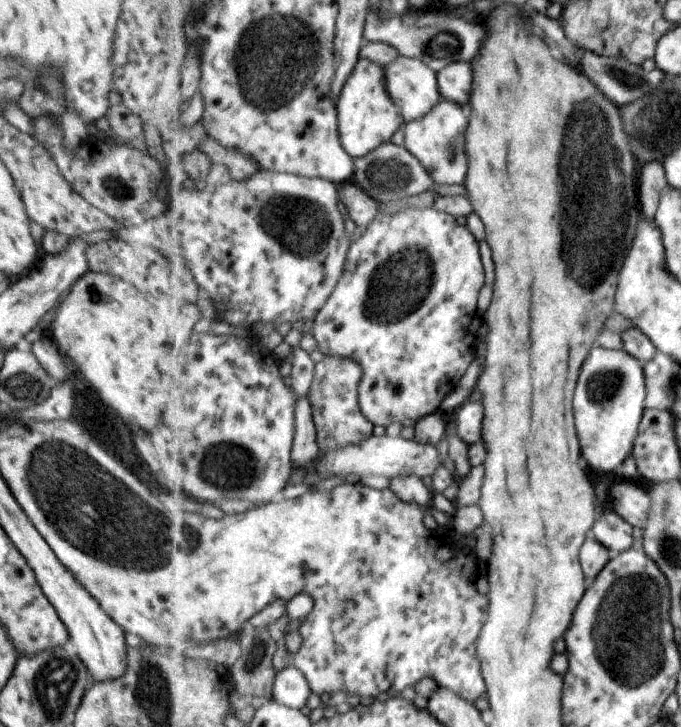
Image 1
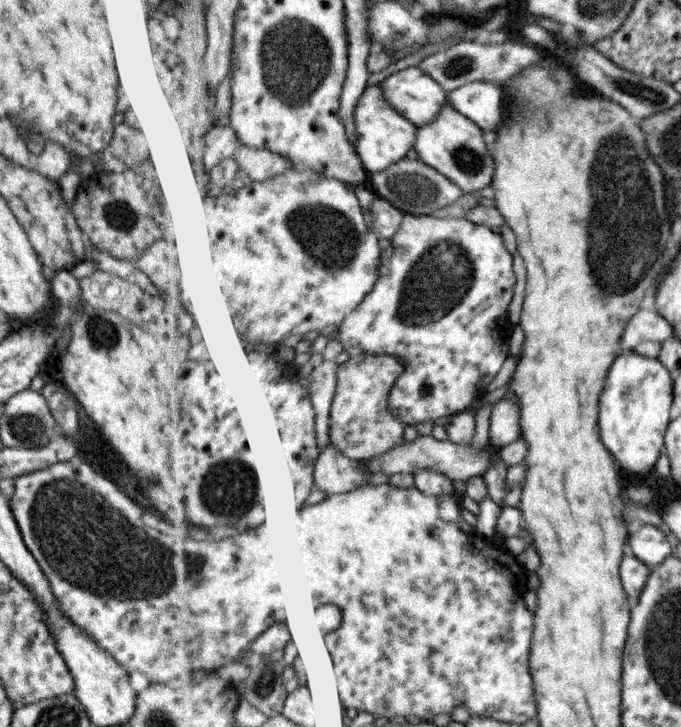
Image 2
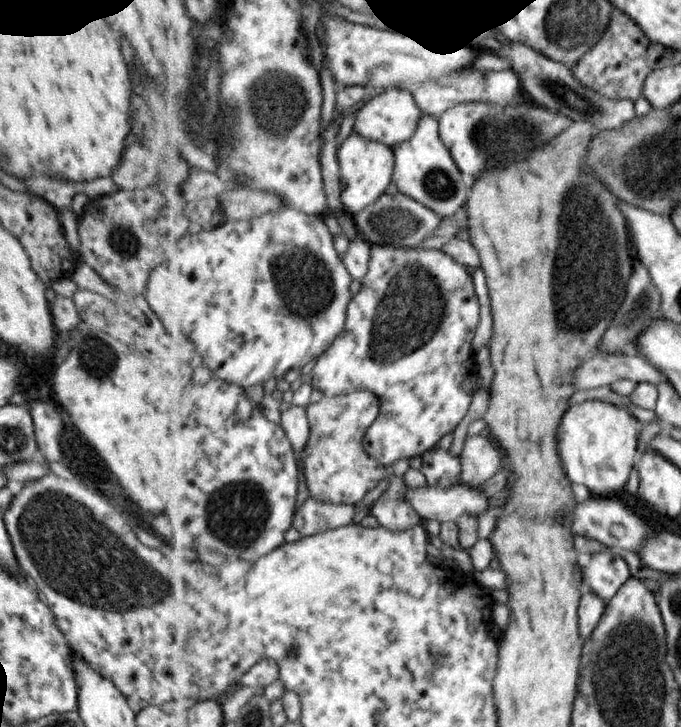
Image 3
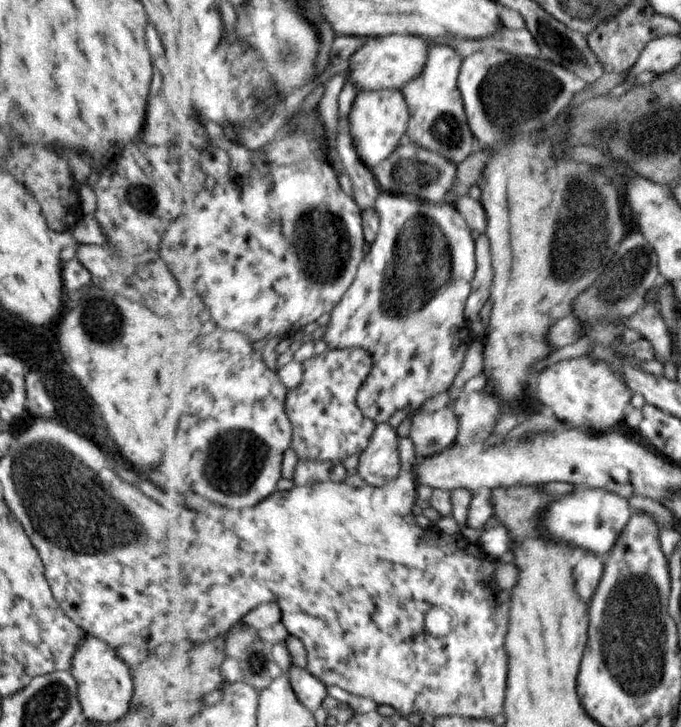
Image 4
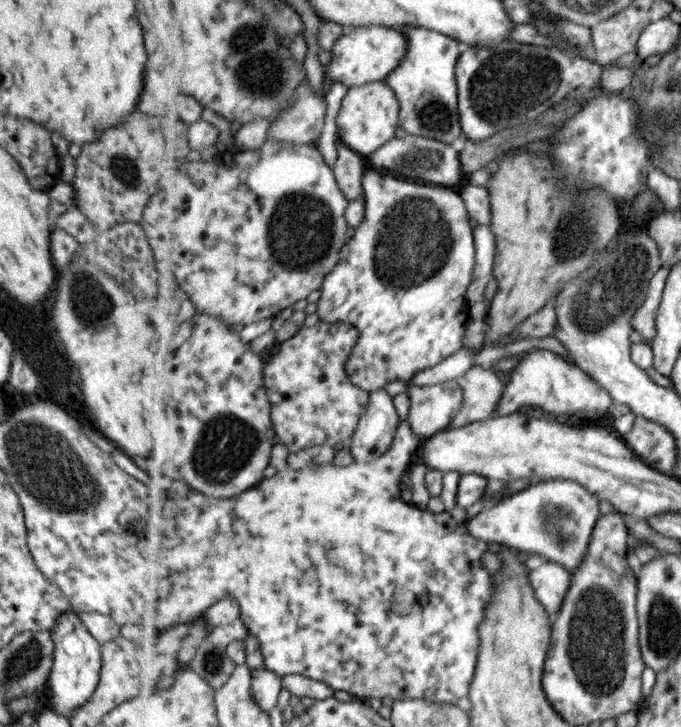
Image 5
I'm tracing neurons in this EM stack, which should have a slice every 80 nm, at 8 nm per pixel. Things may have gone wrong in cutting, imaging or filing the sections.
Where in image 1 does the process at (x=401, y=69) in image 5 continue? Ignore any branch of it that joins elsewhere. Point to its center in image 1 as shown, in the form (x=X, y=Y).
(x=439, y=140)

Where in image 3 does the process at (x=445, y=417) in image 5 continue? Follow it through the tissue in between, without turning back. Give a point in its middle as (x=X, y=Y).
(x=443, y=470)

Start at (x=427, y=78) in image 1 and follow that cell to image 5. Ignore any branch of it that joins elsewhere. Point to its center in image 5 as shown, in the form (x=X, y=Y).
(x=366, y=55)

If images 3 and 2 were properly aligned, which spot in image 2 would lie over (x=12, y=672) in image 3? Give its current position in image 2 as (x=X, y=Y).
(x=10, y=662)

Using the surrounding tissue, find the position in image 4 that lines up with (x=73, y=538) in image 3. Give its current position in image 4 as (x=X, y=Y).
(x=65, y=484)

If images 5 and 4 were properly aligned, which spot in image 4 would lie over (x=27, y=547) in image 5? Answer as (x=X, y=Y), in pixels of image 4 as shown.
(x=45, y=584)

